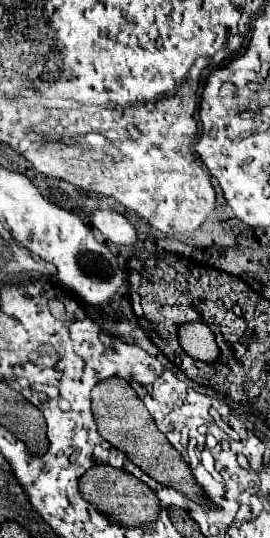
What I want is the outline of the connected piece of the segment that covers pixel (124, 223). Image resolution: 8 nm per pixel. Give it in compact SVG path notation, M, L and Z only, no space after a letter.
M96 210L92 212L92 226L102 232L102 236L114 244L124 244L124 246L136 246L138 236L130 220L114 210Z

